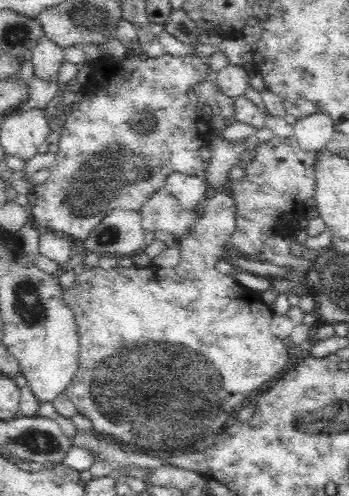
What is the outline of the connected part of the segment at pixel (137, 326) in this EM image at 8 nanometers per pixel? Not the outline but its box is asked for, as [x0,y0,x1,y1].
[62,134,291,457]

